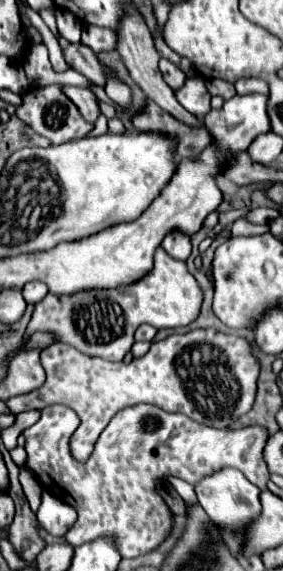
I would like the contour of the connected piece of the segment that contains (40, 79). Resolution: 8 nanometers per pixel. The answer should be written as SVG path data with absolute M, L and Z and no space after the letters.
M47 50L43 52L29 52L23 62L27 80L31 86L51 86L51 84L65 84L65 86L81 86L89 88L89 80L73 69L55 72L47 58Z

